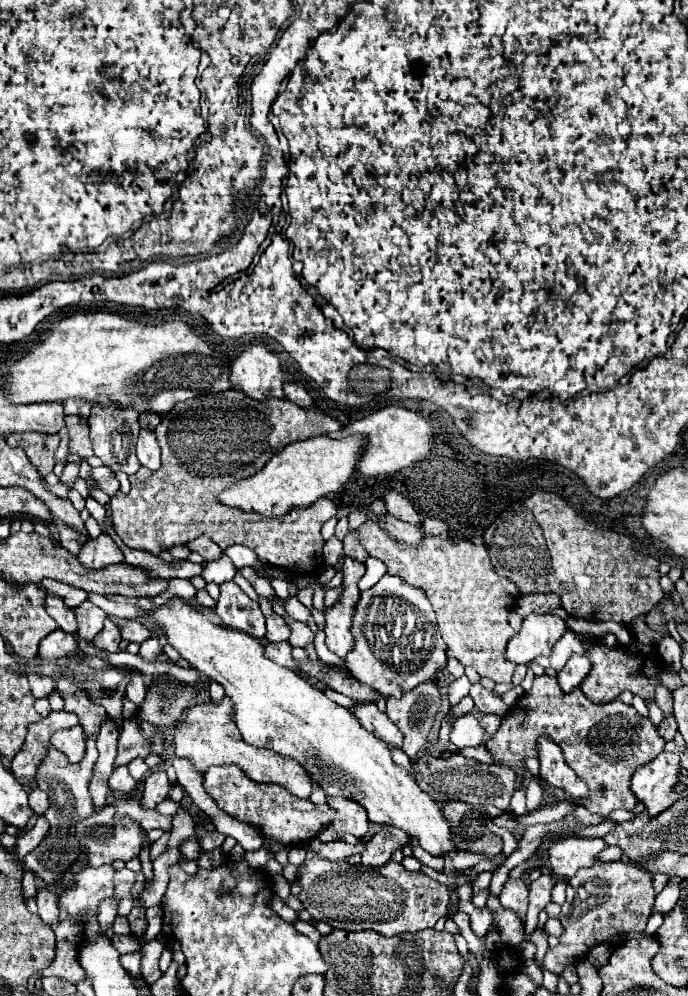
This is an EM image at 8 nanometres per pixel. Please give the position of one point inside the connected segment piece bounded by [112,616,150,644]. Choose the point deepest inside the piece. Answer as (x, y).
(131, 630)

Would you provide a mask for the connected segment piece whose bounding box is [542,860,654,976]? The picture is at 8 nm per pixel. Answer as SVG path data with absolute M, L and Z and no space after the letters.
M610 862L596 864L584 870L578 870L574 878L566 880L568 896L562 904L562 936L558 938L556 948L548 948L542 968L560 976L566 966L576 966L594 946L604 944L614 934L644 932L650 910L654 906L654 886L652 874L632 862Z

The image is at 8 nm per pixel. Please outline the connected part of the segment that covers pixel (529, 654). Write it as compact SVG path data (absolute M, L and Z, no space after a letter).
M530 614L524 618L522 630L508 642L506 660L514 664L528 664L538 656L550 656L554 644L566 630L564 620L554 614Z

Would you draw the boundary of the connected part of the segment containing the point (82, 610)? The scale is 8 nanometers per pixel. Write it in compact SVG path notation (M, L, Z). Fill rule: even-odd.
M90 600L82 602L76 610L76 620L78 620L78 636L92 640L102 628L104 628L104 620L106 620L106 612L100 610L98 606L94 606Z

